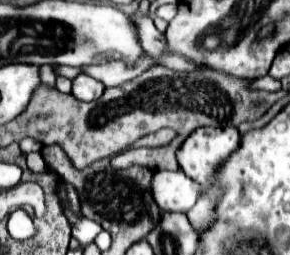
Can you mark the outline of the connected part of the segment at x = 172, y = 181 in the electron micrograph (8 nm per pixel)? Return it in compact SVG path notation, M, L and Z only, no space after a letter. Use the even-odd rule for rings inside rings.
M155 171L151 191L163 211L187 213L195 205L201 187L185 177L183 171Z

